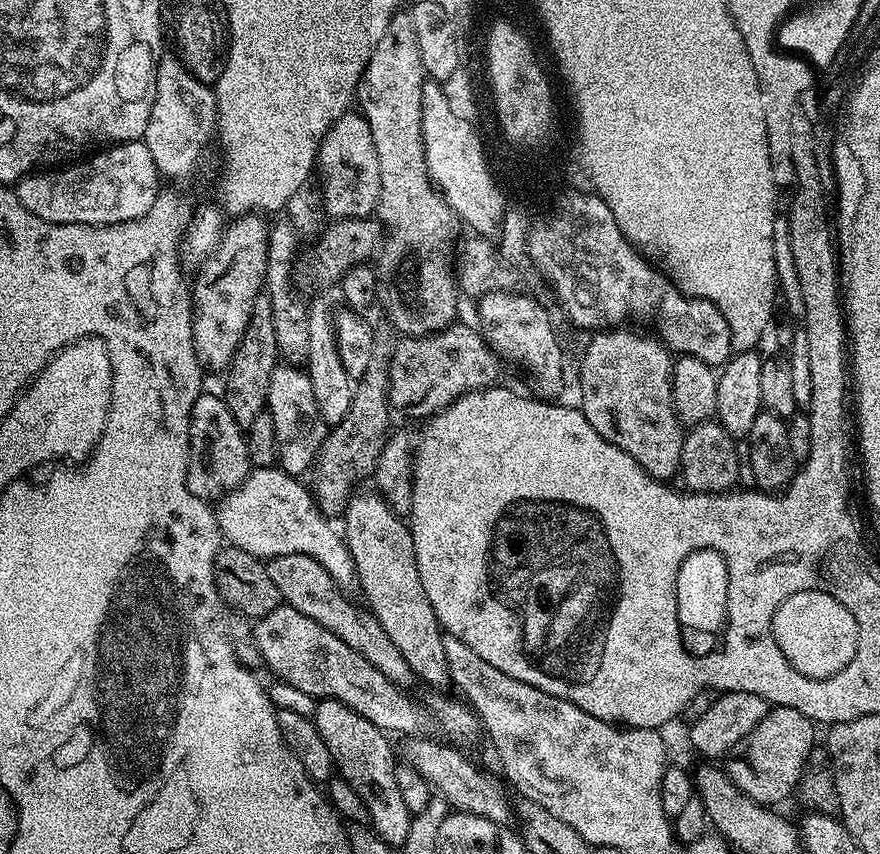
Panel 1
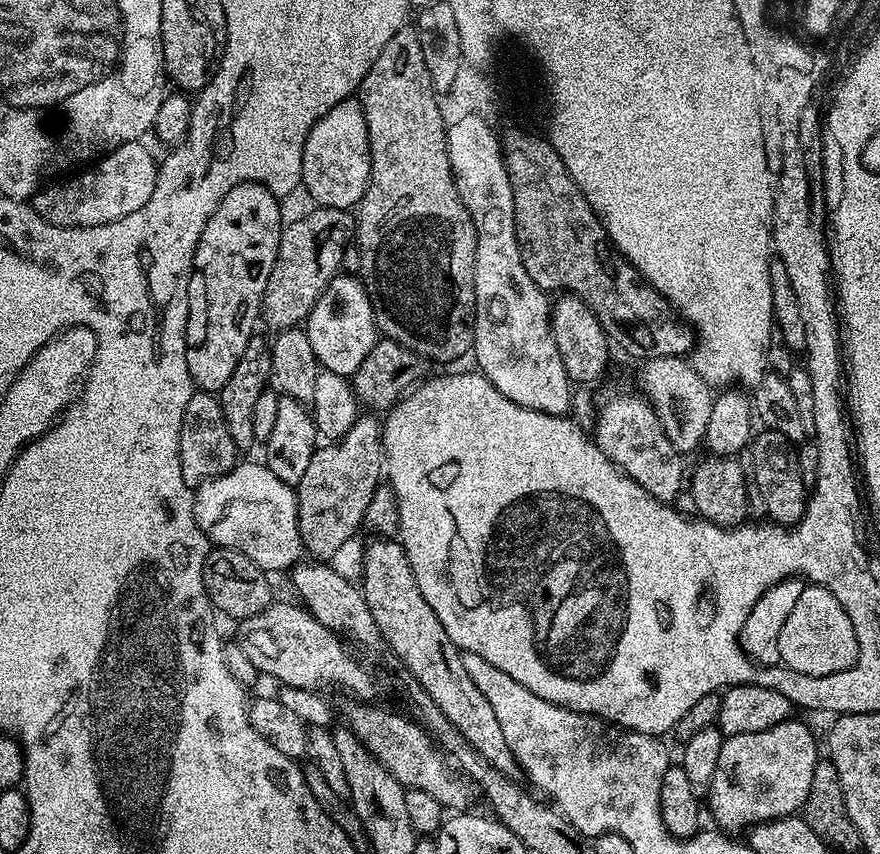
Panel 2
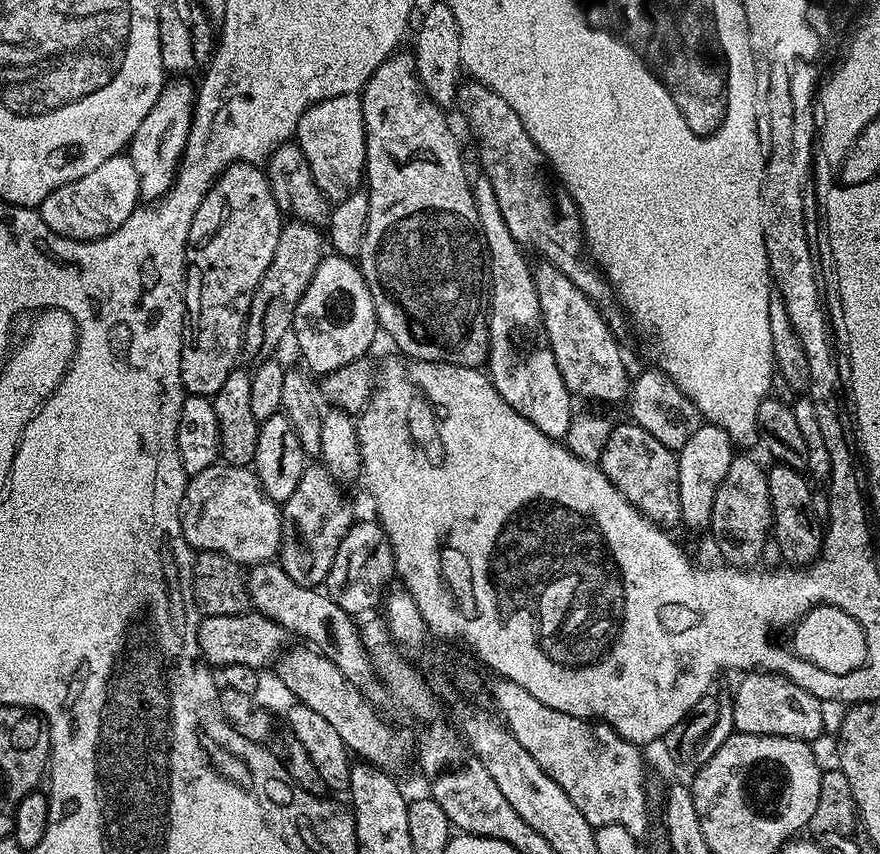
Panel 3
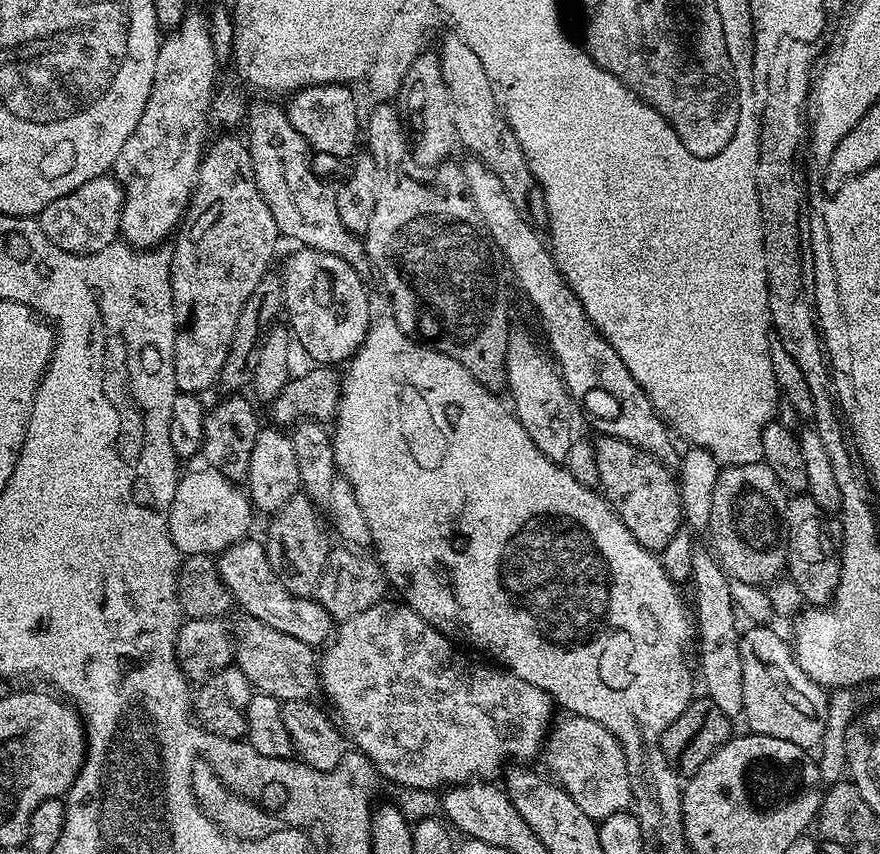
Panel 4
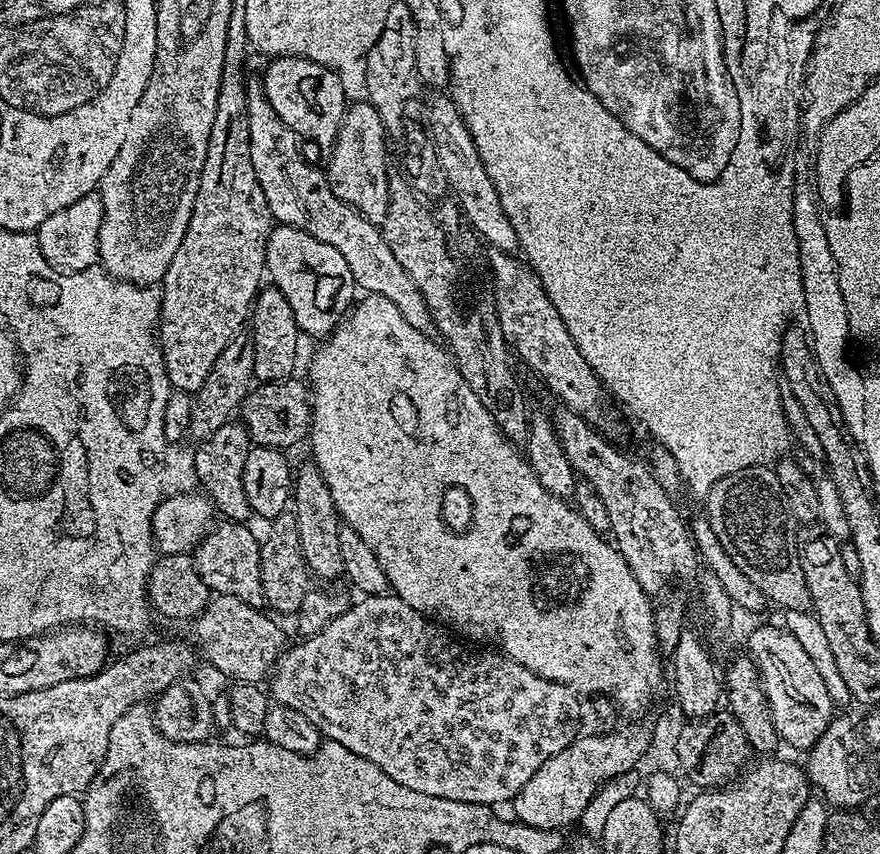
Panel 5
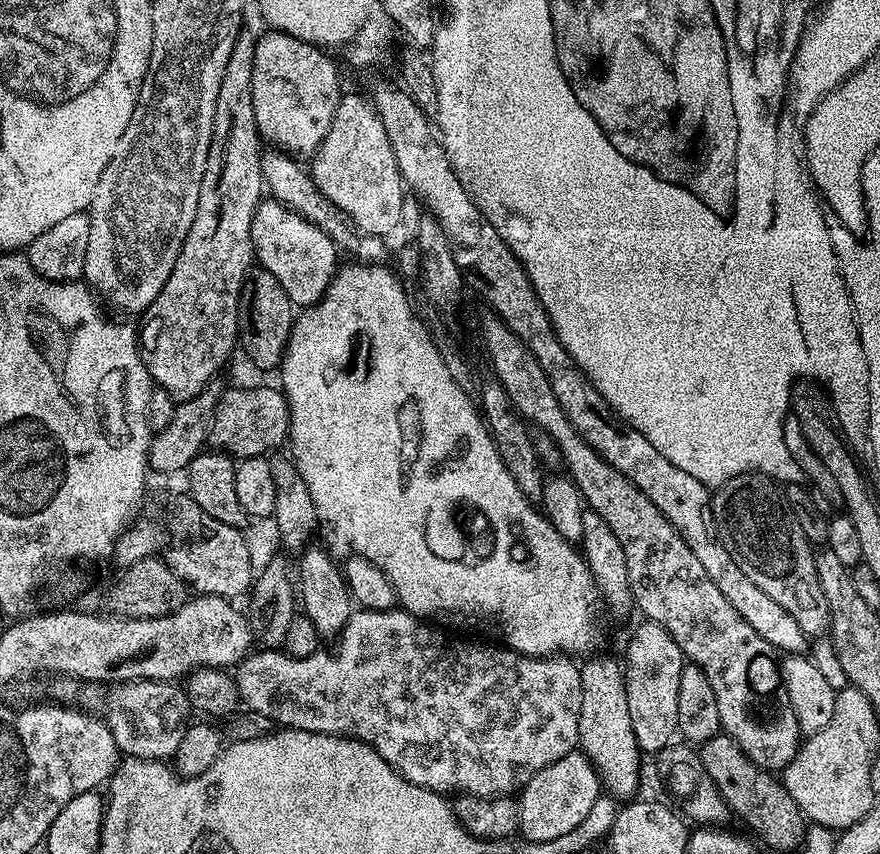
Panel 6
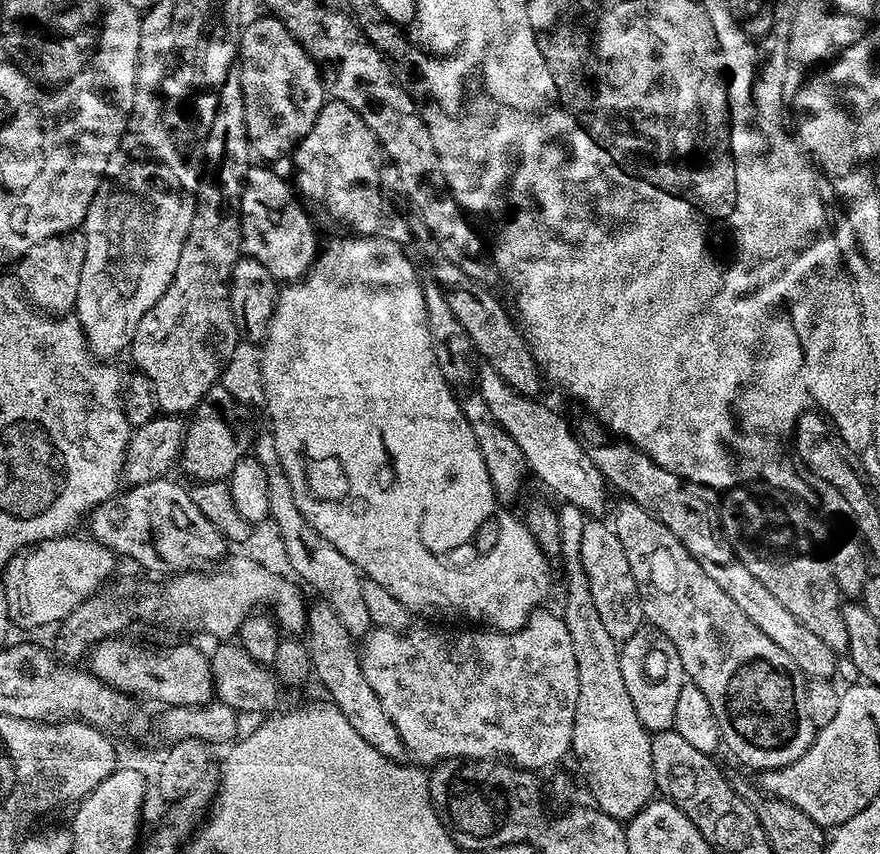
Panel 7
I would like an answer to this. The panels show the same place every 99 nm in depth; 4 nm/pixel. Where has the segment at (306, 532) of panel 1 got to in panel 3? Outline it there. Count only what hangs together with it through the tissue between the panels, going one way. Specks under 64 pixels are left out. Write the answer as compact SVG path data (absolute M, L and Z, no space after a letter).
M217 462L202 470L202 474L189 479L188 489L184 492L184 507L180 510L180 521L182 534L186 534L186 542L196 552L217 552L228 556L241 566L251 566L266 564L279 557L282 538L281 515L281 505L264 493L264 488L251 467L243 468Z

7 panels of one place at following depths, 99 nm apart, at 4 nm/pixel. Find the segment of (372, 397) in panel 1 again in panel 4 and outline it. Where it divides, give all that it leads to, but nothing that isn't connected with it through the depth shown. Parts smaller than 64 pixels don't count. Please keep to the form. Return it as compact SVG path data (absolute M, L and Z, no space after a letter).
M297 494L278 511L271 513L268 537L263 537L262 543L266 558L270 558L270 566L274 566L274 574L278 574L278 582L282 582L282 586L286 586L292 596L311 597L328 561L330 532L326 527L325 517L322 512L320 517L320 512L321 509L310 497Z

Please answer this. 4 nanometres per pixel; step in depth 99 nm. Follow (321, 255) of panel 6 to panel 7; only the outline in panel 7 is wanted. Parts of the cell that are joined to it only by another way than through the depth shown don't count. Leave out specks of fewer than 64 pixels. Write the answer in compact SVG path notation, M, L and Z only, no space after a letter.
M249 167L240 195L240 242L243 251L254 257L278 282L301 280L316 260L317 225L293 185L275 172L275 167Z

